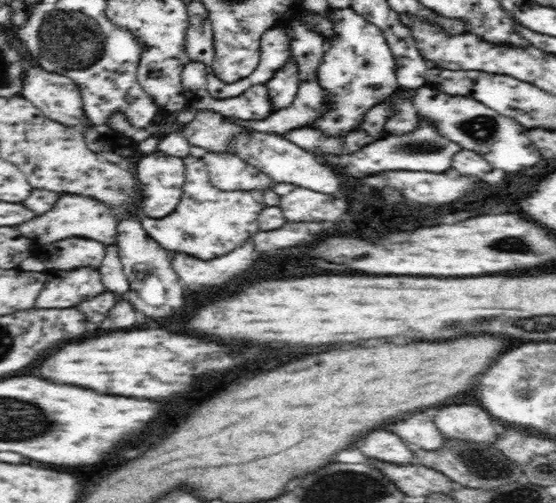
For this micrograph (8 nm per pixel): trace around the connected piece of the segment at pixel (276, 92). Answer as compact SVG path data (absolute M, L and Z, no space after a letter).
M292 59L282 69L278 69L274 75L265 84L268 87L268 93L270 93L272 113L282 111L284 107L290 107L292 101L294 101L294 97L296 97L298 85L300 85L300 80L296 77L298 69L296 69L296 63Z

